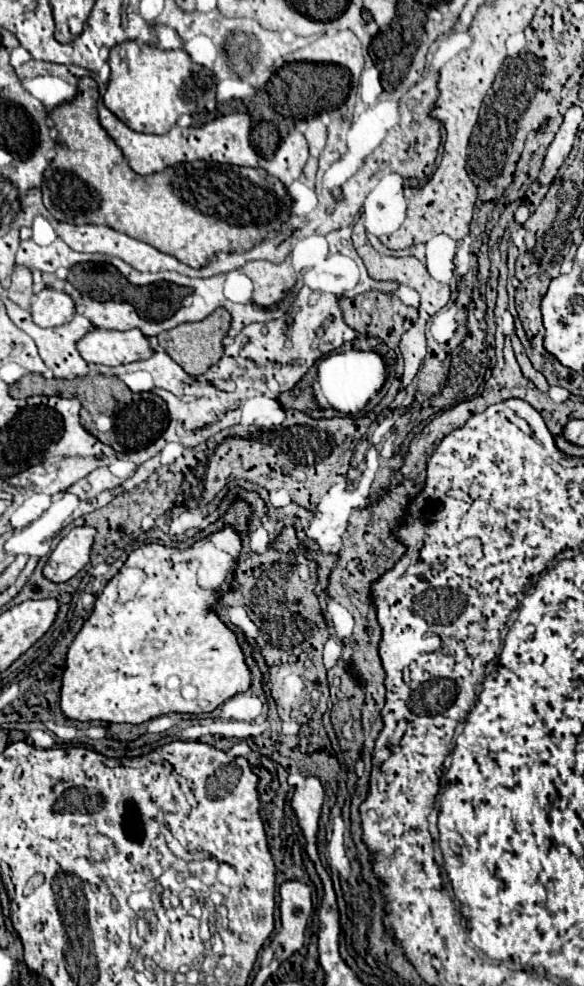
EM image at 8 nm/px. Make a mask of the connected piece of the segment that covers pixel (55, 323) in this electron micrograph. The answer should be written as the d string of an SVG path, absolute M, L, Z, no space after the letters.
M43 289L33 299L31 315L39 327L59 327L73 319L75 305L67 293L57 289Z

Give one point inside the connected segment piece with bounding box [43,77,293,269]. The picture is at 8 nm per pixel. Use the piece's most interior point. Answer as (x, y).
(193, 211)

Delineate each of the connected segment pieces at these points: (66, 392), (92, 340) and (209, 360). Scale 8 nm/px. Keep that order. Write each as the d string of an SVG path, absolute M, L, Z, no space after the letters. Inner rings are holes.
M29 373L17 383L11 385L9 395L15 399L31 397L31 395L63 395L63 397L77 397L83 405L81 423L83 427L95 435L105 445L111 445L115 451L141 451L155 443L161 433L169 427L169 409L167 403L155 393L133 393L121 379L105 377L105 375L87 375L83 379L45 379L43 375ZM109 415L113 421L113 429L101 433L95 425L97 417Z
M95 327L77 343L77 349L85 361L109 367L145 361L153 355L149 339L139 329L109 331Z
M227 309L213 311L207 319L197 323L181 323L171 331L163 331L159 335L159 345L171 355L173 361L177 361L189 375L201 375L211 365L215 365L223 357L223 339L229 331L231 315Z

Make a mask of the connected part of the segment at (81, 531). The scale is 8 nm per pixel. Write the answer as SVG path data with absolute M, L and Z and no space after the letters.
M73 527L47 559L43 567L45 577L53 583L63 583L75 577L89 561L95 533L93 527Z

